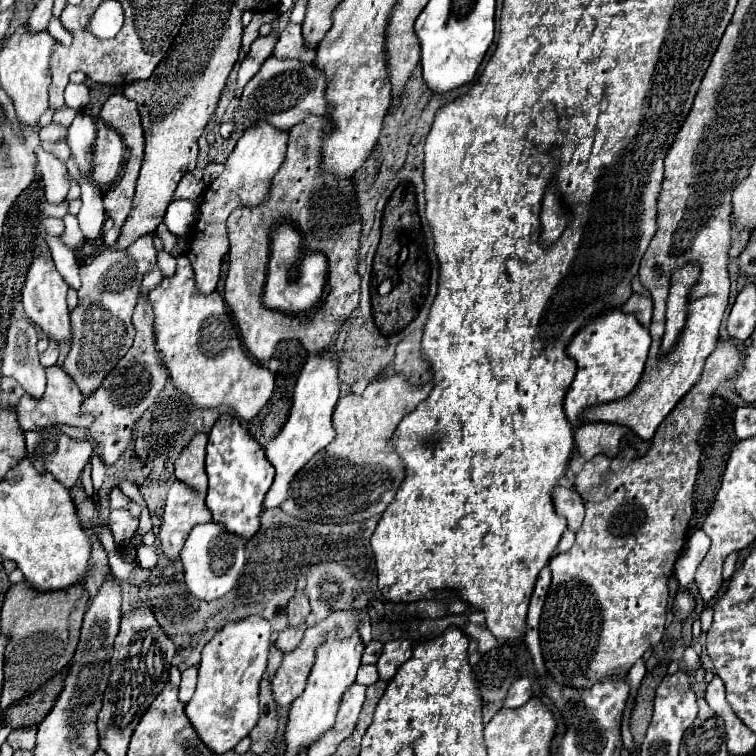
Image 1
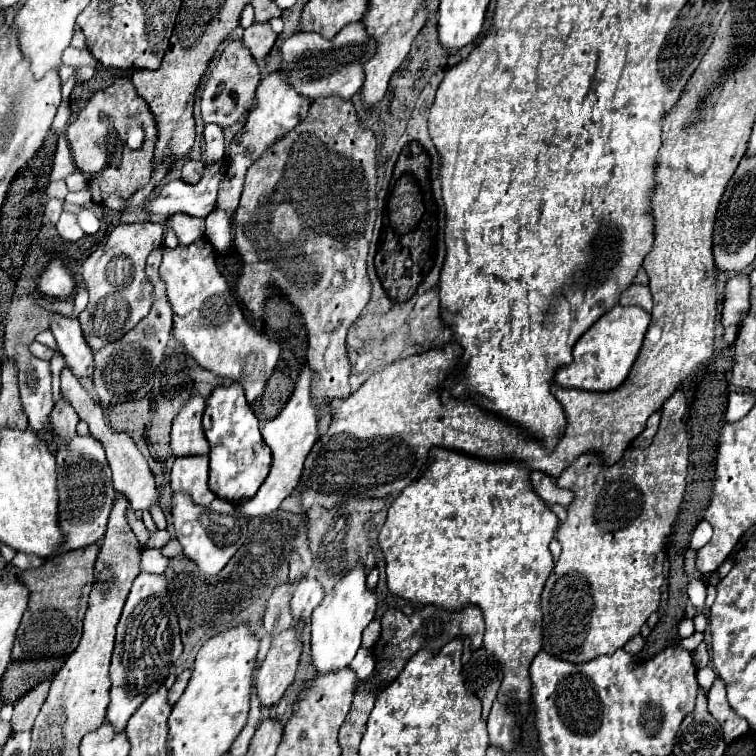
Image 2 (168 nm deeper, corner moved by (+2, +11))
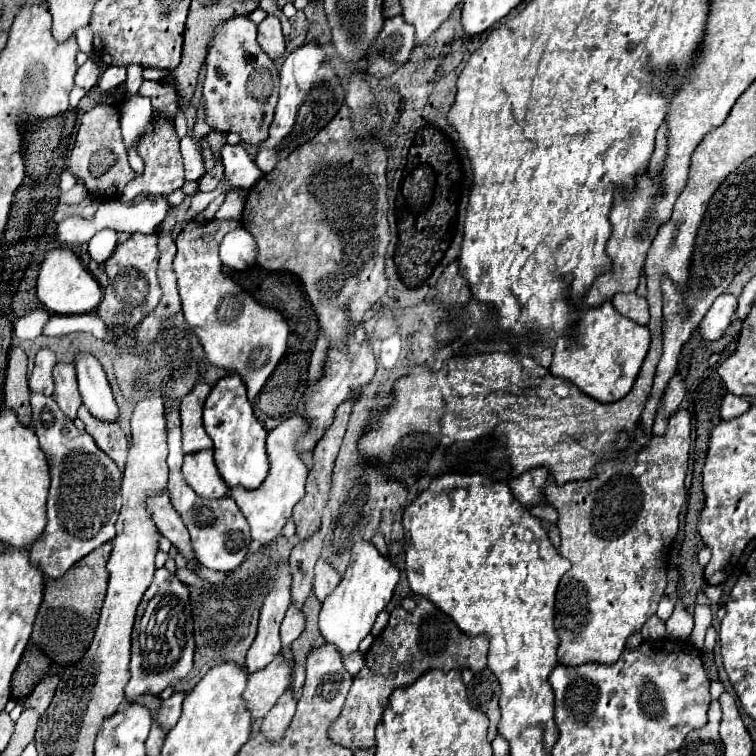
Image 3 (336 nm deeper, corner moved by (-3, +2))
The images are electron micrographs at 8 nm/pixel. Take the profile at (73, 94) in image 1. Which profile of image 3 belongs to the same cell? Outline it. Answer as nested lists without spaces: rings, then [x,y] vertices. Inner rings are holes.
[[[109,66],[109,68],[103,72],[101,80],[99,80],[99,88],[101,88],[101,90],[111,90],[111,88],[123,84],[125,80],[127,80],[127,70],[125,70],[123,66]]]

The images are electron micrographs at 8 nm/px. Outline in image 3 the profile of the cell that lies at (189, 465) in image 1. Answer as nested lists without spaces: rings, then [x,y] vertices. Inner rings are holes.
[[[199,382],[183,400],[181,400],[181,428],[183,428],[183,452],[199,452],[211,448],[213,442],[207,436],[201,420],[203,402],[209,394],[211,386],[207,382]]]

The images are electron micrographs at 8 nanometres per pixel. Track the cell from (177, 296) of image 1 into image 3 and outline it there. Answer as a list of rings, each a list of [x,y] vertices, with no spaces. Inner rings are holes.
[[[209,220],[205,226],[189,222],[177,234],[177,256],[173,262],[183,314],[191,330],[199,336],[207,360],[227,372],[247,376],[247,396],[253,402],[285,354],[289,326],[277,308],[259,304],[253,296],[245,294],[229,276],[223,276],[219,266],[219,242],[231,228],[239,228],[239,220]]]

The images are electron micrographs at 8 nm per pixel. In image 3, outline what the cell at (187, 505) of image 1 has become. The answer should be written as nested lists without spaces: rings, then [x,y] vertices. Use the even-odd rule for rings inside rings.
[[[211,448],[187,454],[183,462],[183,476],[201,498],[223,498],[229,490],[213,462]]]

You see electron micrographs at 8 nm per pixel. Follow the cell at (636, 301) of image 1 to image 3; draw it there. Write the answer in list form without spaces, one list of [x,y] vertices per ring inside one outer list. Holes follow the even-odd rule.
[[[635,292],[631,294],[617,294],[613,298],[613,306],[619,314],[623,314],[625,318],[631,318],[637,324],[647,324],[649,322],[649,308],[647,308],[647,300],[637,296]]]

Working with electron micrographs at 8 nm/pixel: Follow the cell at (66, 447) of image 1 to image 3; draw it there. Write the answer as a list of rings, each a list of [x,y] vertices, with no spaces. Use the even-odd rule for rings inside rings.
[[[57,364],[53,370],[53,382],[55,382],[55,402],[63,410],[67,418],[75,418],[81,402],[81,394],[77,390],[77,374],[73,364]]]

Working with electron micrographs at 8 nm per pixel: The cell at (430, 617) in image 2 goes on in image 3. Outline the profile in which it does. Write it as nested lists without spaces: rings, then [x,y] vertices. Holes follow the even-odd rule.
[[[421,598],[415,610],[411,612],[407,612],[403,606],[397,606],[391,612],[387,628],[375,638],[373,648],[365,654],[365,666],[353,676],[353,684],[347,694],[345,706],[339,718],[329,726],[331,742],[350,750],[374,748],[377,744],[375,726],[381,720],[393,690],[411,686],[421,674],[425,674],[431,668],[439,668],[443,672],[449,672],[453,668],[471,668],[471,672],[477,674],[487,664],[487,646],[489,640],[485,636],[465,636],[455,626],[455,622],[427,598]]]

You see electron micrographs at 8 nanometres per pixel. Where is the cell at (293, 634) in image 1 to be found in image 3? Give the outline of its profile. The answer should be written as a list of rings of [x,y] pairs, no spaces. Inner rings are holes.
[[[321,558],[315,566],[315,584],[313,584],[313,592],[317,594],[317,598],[323,602],[339,582],[341,574],[327,560]]]

